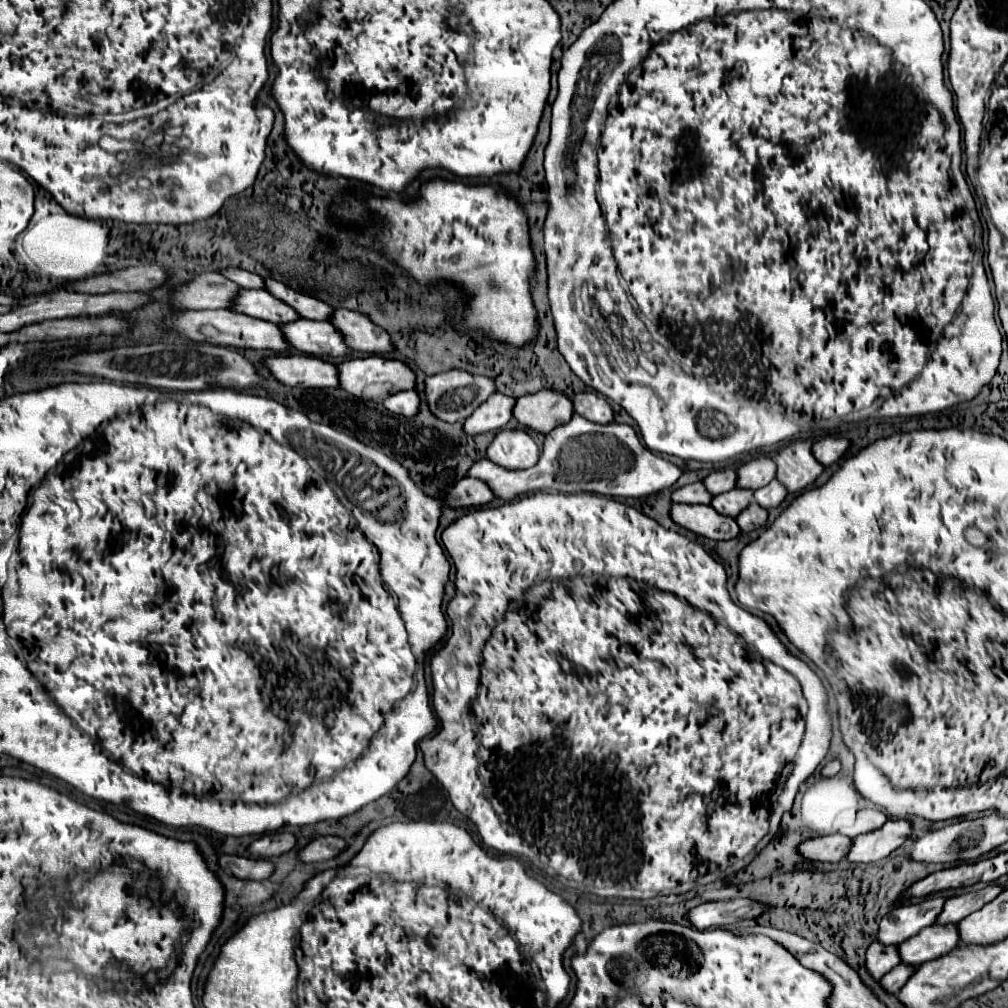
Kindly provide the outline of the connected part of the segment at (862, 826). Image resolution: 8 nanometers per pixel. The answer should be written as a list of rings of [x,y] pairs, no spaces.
[[[861,809],[857,813],[855,823],[851,827],[847,827],[847,829],[841,829],[841,833],[853,839],[853,837],[857,837],[861,833],[869,833],[873,829],[879,829],[885,821],[887,821],[887,815],[881,813],[879,809]]]

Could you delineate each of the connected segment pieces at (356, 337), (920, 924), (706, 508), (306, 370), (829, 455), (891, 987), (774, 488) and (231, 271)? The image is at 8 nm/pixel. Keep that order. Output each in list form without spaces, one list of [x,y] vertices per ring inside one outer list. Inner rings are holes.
[[[335,309],[333,317],[329,317],[329,321],[343,335],[343,341],[345,341],[345,345],[349,345],[351,351],[361,351],[361,353],[393,351],[389,335],[381,327],[373,325],[361,313],[355,313],[349,309]]]
[[[931,897],[919,903],[901,905],[901,907],[891,909],[879,923],[877,941],[885,945],[899,945],[907,941],[909,937],[913,937],[913,933],[919,933],[923,927],[933,925],[933,921],[943,909],[943,903],[945,899]]]
[[[675,503],[669,511],[671,519],[689,529],[695,535],[713,539],[713,541],[727,541],[739,535],[739,527],[733,517],[725,517],[715,513],[711,505],[681,505]]]
[[[277,355],[267,357],[263,363],[279,383],[289,387],[301,387],[301,389],[339,387],[335,365],[317,357]]]
[[[825,437],[825,439],[817,441],[817,443],[813,443],[811,449],[813,449],[813,457],[815,457],[821,465],[829,467],[829,465],[837,463],[837,461],[843,457],[843,453],[847,451],[847,447],[849,447],[849,441],[847,441],[847,439]]]
[[[897,965],[893,971],[889,971],[885,977],[881,977],[881,987],[887,991],[887,993],[891,993],[891,995],[895,995],[895,993],[899,993],[899,989],[907,983],[907,979],[909,979],[909,975],[915,971],[915,967],[913,965]]]
[[[773,479],[769,485],[765,485],[765,487],[761,487],[761,489],[757,489],[757,491],[753,493],[755,501],[757,501],[763,509],[779,507],[781,501],[785,499],[785,495],[787,495],[785,487],[783,487],[779,481],[775,481],[775,479]]]
[[[227,267],[227,269],[221,269],[219,275],[227,277],[229,281],[235,281],[239,287],[245,287],[245,289],[263,289],[265,287],[263,277],[259,277],[255,273],[249,273],[249,271],[243,271],[243,269]]]

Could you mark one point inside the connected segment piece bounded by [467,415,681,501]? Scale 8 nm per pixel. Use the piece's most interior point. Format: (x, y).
(579, 457)

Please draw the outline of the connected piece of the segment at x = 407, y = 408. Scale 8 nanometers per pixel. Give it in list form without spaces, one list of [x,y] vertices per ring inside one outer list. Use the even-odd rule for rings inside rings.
[[[413,389],[401,391],[401,393],[393,393],[385,399],[385,403],[381,403],[387,411],[403,415],[403,417],[413,417],[413,413],[417,413],[419,409],[419,397]]]

